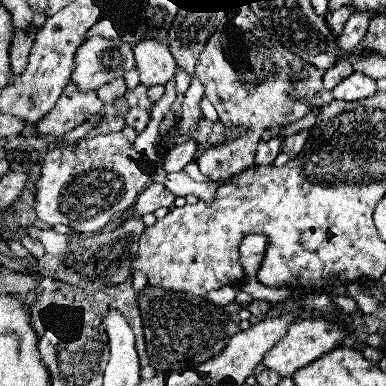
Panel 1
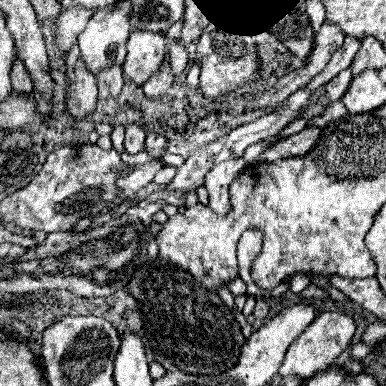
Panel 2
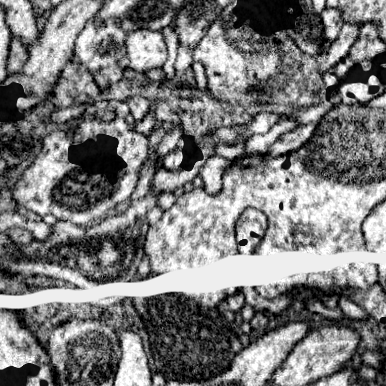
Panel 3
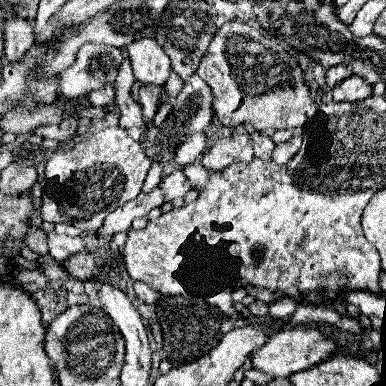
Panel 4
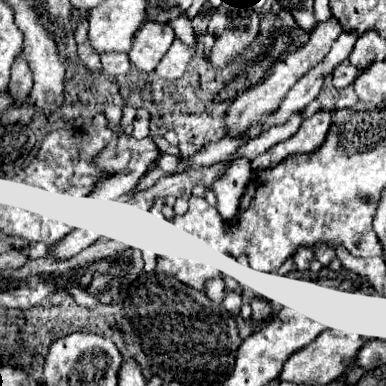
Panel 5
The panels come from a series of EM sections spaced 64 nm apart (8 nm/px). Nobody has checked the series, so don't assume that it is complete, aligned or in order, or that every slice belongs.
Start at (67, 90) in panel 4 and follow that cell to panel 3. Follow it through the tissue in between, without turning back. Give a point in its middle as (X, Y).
(100, 45)

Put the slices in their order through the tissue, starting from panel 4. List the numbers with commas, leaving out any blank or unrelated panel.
4, 1, 3, 2, 5

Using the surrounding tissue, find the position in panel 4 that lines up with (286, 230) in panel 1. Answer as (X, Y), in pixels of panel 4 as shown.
(285, 233)

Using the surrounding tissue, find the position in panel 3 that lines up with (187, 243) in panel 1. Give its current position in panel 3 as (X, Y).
(189, 231)

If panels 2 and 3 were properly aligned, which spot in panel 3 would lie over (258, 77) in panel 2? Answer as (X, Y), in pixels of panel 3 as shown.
(263, 65)

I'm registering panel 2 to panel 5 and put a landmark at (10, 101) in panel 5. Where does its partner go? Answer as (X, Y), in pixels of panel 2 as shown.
(14, 119)

